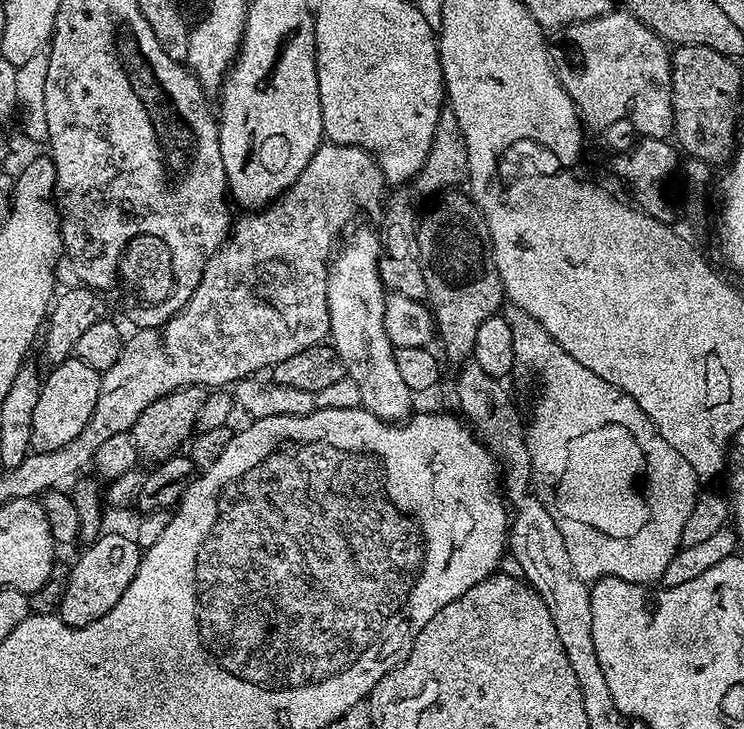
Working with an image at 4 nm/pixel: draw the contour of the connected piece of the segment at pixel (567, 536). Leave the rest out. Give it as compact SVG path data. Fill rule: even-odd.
M509 303L503 309L502 315L506 318L506 322L510 322L510 334L514 334L514 358L517 365L521 369L524 367L526 371L540 376L540 397L532 408L532 421L527 421L526 424L526 443L532 459L532 487L536 497L542 502L542 506L546 506L550 518L554 518L558 526L558 534L562 534L562 542L566 542L570 562L574 562L574 570L578 573L578 578L586 582L595 582L604 576L613 576L635 584L652 586L653 583L655 585L680 548L682 526L686 526L690 518L690 510L694 510L696 505L697 495L701 491L701 481L696 471L690 466L690 462L686 462L686 458L682 458L682 454L678 454L678 450L674 450L674 446L670 446L670 442L666 442L666 438L662 438L662 434L658 434L654 422L650 422L642 406L638 406L638 402L634 402L630 394L618 390L618 386L610 386L606 378L598 378L594 370L586 370L582 362L570 358L570 354L566 354L566 350L562 350L562 346L558 346L558 342L554 342L550 334L546 334L546 330L542 330L537 320L530 318L530 314L526 314L526 310L522 310L514 303Z

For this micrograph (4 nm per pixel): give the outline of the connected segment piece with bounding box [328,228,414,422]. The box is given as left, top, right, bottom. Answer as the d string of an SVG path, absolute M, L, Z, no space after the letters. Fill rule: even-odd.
M360 228L346 240L339 245L328 265L330 344L338 358L342 358L347 379L356 383L359 403L363 408L374 413L379 420L404 422L413 411L414 393L408 389L406 382L402 382L396 349L386 334L386 289L379 274L380 240L372 228Z

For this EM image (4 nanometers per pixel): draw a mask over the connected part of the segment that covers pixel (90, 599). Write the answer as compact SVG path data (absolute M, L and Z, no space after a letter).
M108 531L101 534L93 544L87 545L83 551L68 580L63 581L58 611L60 620L71 628L86 626L118 606L118 598L126 594L126 586L130 586L130 582L134 582L134 574L138 574L142 555L142 550L131 535L123 536L120 532Z

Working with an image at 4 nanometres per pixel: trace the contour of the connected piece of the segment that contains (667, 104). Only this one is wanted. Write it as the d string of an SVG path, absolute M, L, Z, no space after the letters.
M613 10L607 12L605 16L599 16L587 22L578 22L577 24L568 24L566 27L559 29L555 33L556 37L551 37L548 45L548 56L552 60L552 65L556 71L558 82L562 82L562 86L566 90L566 94L570 94L570 98L574 102L574 106L580 112L580 119L585 125L593 124L599 130L608 130L613 126L620 126L623 120L629 120L631 127L635 129L641 137L653 136L659 140L671 137L674 132L672 122L672 52L669 45L658 34L654 34L654 30L650 30L642 22L638 22L638 18L634 18L630 13L623 10Z

